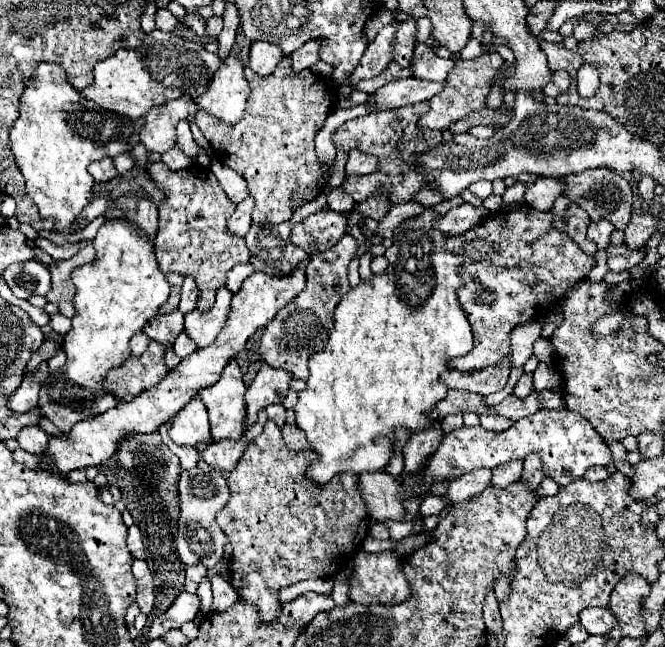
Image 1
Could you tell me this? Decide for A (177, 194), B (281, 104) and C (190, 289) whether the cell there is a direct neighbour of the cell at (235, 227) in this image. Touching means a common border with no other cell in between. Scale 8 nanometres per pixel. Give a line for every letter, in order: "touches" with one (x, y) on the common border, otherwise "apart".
A: touches (228, 221)
B: touches (254, 206)
C: apart

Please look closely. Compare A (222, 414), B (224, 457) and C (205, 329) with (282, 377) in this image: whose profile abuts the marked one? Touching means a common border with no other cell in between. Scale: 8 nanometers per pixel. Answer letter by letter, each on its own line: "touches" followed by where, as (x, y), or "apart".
A: touches (245, 407)
B: touches (256, 419)
C: apart

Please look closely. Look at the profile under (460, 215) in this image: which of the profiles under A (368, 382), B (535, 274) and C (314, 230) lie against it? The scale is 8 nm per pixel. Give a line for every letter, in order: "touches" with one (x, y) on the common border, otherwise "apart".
A: touches (437, 229)
B: touches (476, 224)
C: apart

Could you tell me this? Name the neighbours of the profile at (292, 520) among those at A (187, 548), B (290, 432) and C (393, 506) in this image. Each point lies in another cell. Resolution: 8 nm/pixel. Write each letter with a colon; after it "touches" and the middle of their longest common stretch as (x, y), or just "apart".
A: touches (222, 508)
B: touches (289, 448)
C: touches (362, 496)

